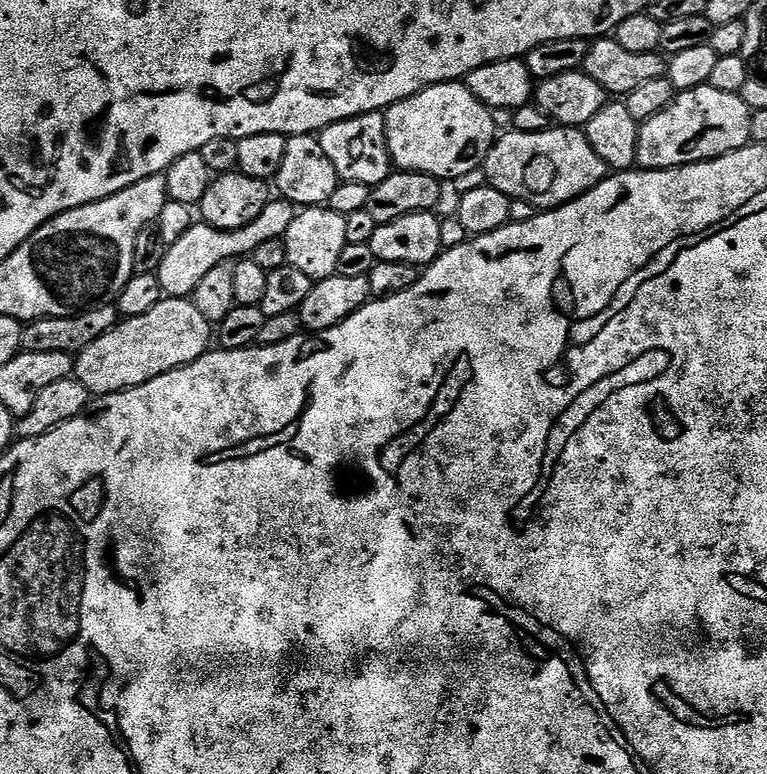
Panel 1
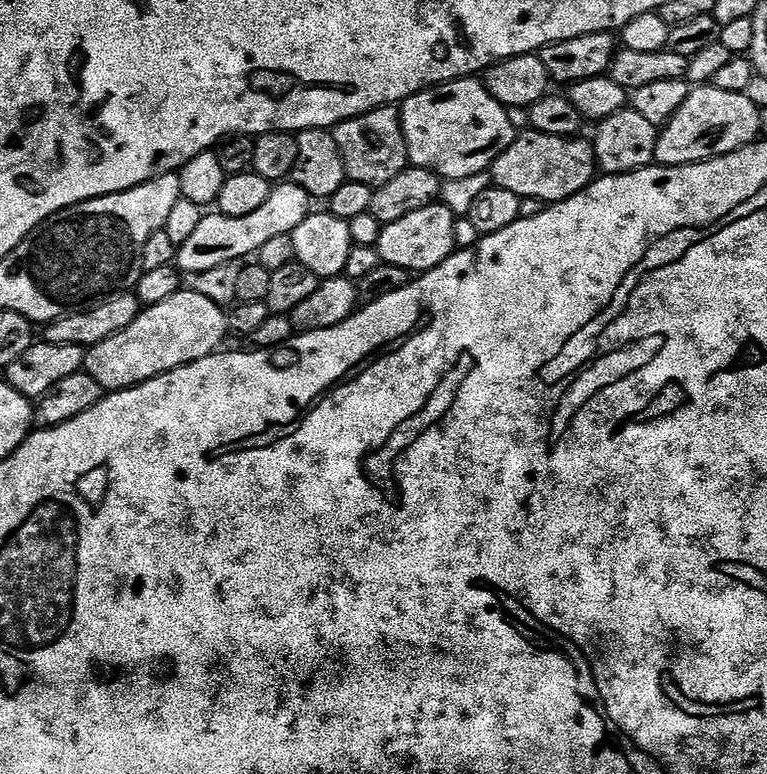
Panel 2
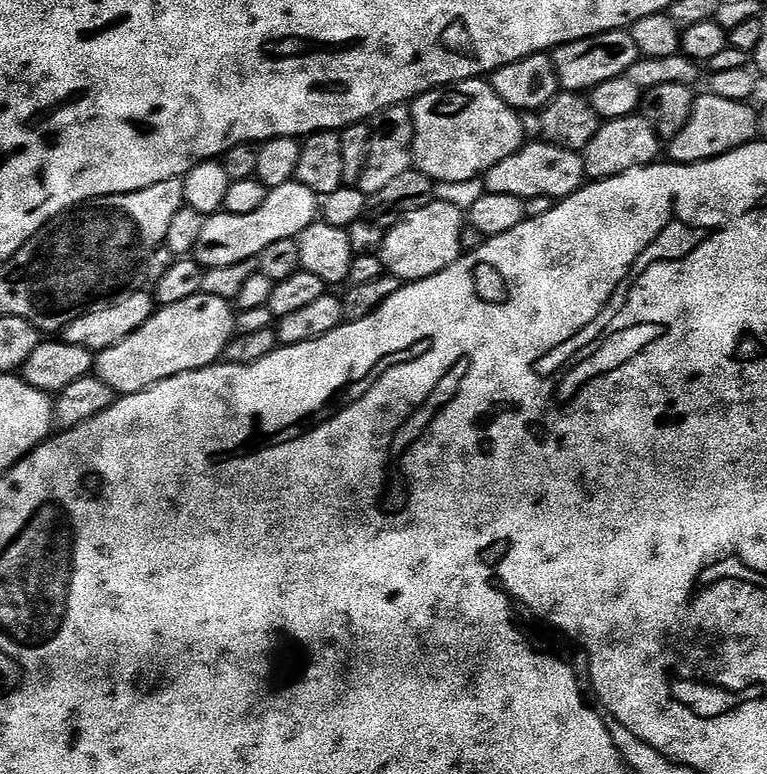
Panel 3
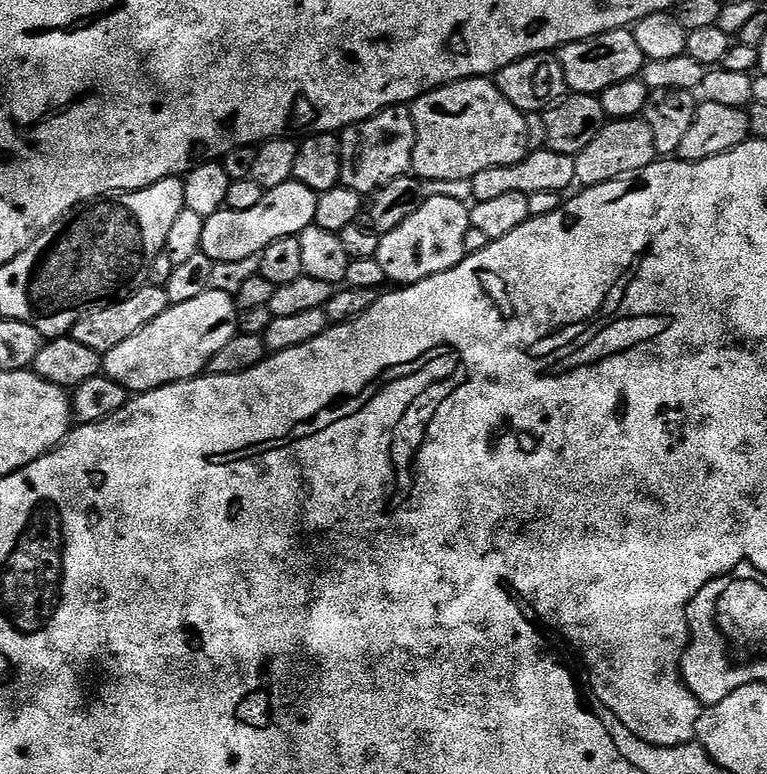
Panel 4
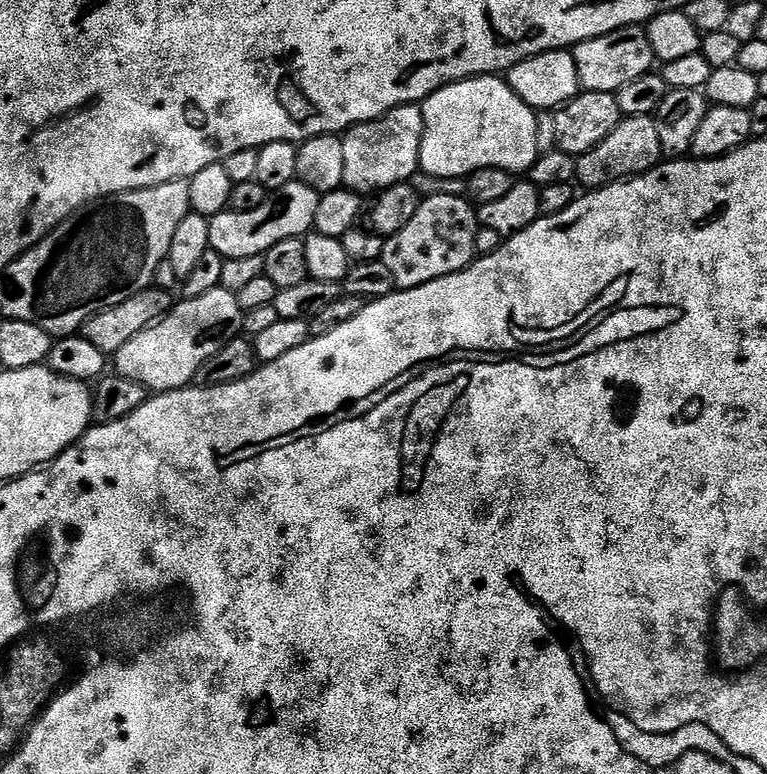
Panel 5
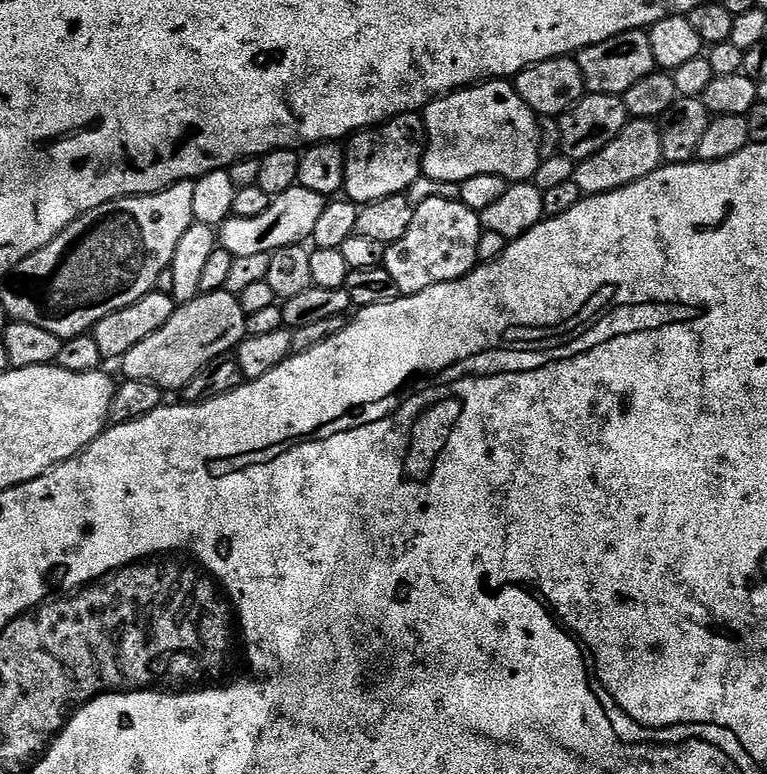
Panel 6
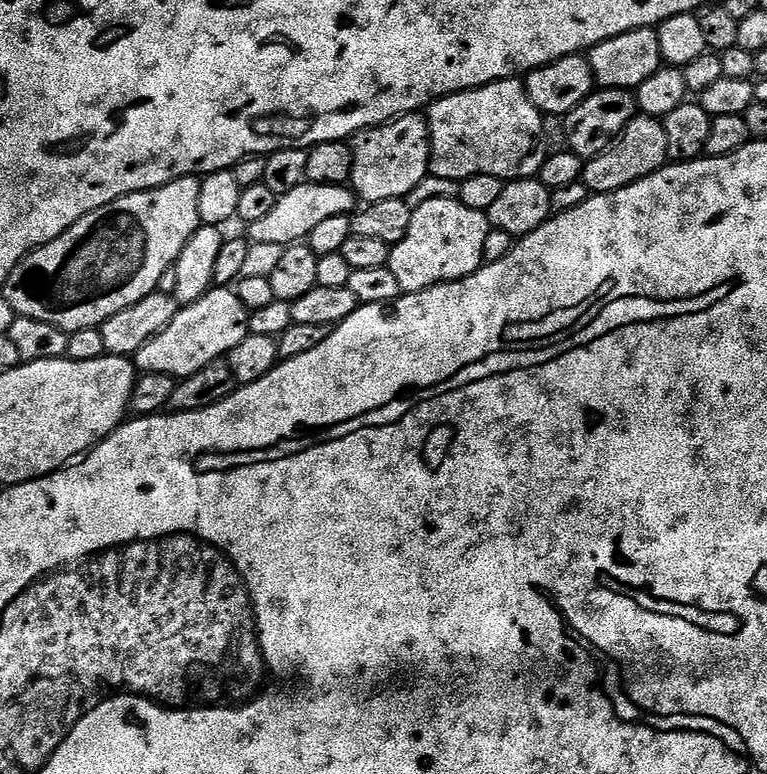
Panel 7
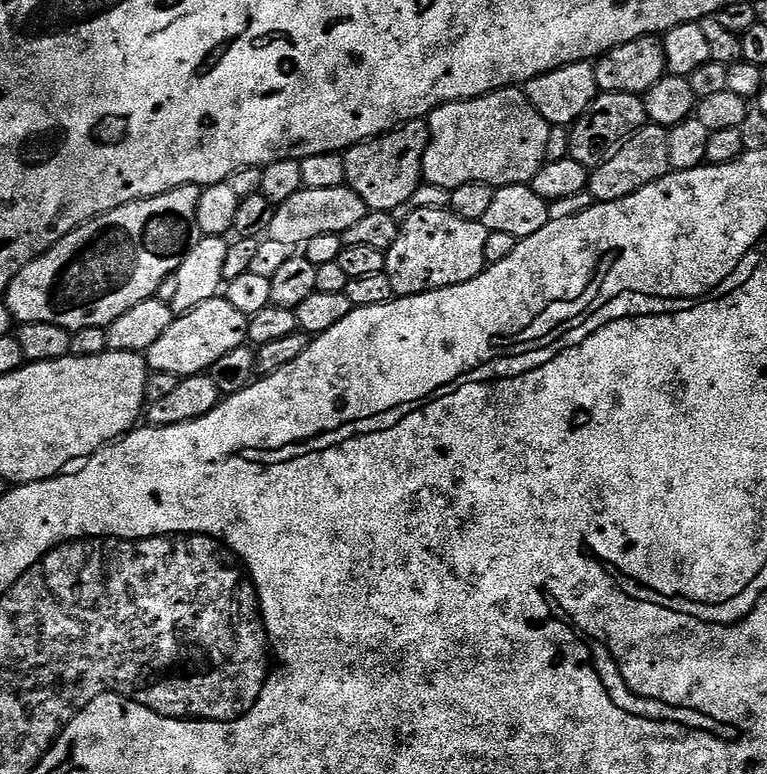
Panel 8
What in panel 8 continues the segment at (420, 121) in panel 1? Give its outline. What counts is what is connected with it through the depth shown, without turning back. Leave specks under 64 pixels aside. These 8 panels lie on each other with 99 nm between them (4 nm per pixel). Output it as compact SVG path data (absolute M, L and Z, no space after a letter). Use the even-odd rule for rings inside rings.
M519 87L499 88L497 92L488 92L484 96L479 96L473 100L455 100L453 104L442 104L439 108L435 108L427 117L428 121L428 145L424 151L424 180L431 187L444 188L451 190L462 186L466 182L482 182L493 186L503 186L505 184L528 184L540 172L540 167L546 164L548 155L546 154L546 142L550 142L550 134L553 125L546 122L546 118L542 118L542 114L538 114L538 110L534 110L534 106L528 100L527 91L521 90Z

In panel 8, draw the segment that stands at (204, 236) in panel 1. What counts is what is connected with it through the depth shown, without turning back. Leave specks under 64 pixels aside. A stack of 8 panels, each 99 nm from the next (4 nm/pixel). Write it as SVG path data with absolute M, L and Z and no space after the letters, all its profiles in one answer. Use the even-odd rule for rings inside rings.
M301 188L286 203L279 205L272 213L272 221L266 233L267 239L274 242L286 242L293 246L303 246L310 238L318 238L318 234L343 234L355 226L359 220L366 218L369 208L353 188L330 188L314 190Z

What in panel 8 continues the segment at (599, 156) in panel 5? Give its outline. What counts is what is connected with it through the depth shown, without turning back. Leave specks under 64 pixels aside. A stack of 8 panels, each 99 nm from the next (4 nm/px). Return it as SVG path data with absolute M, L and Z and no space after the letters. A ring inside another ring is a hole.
M647 123L639 128L629 140L620 145L606 162L591 169L586 191L591 194L597 204L614 202L642 190L642 186L650 186L650 182L660 180L670 171L670 142L668 129L659 124Z

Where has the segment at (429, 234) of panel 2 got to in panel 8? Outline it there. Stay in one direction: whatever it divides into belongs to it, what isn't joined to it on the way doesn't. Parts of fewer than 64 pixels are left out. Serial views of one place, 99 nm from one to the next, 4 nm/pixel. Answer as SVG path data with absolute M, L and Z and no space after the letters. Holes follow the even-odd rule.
M447 207L419 208L417 212L408 212L400 224L400 233L394 246L388 249L388 267L386 274L390 278L390 286L397 297L417 296L423 292L442 290L450 286L458 286L462 282L470 282L486 265L486 238L489 231L479 220L467 220Z

